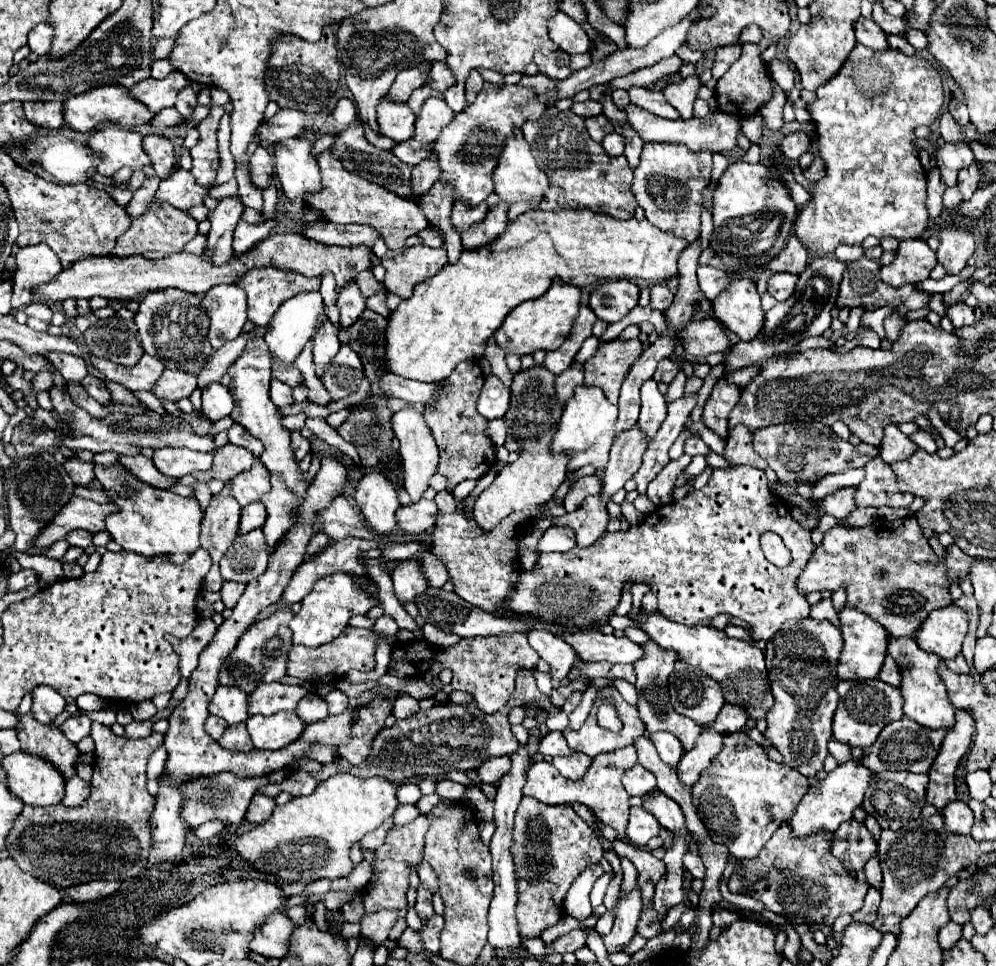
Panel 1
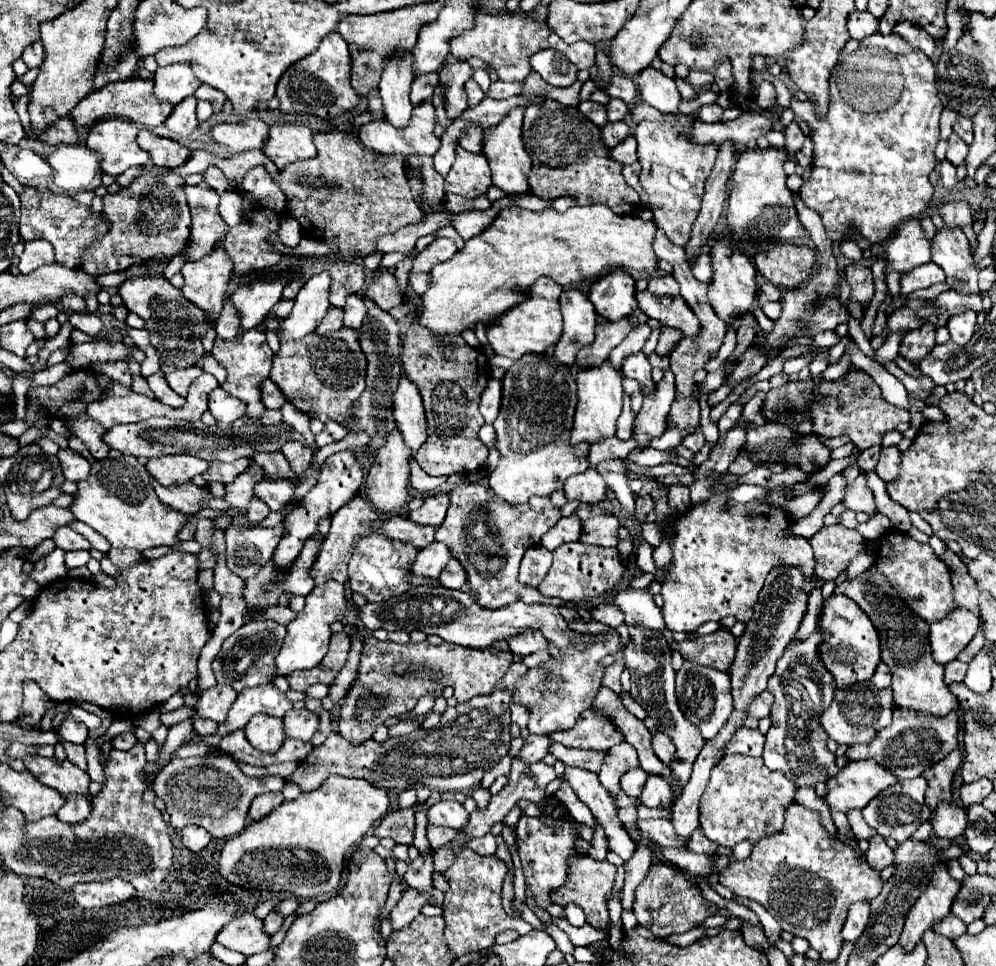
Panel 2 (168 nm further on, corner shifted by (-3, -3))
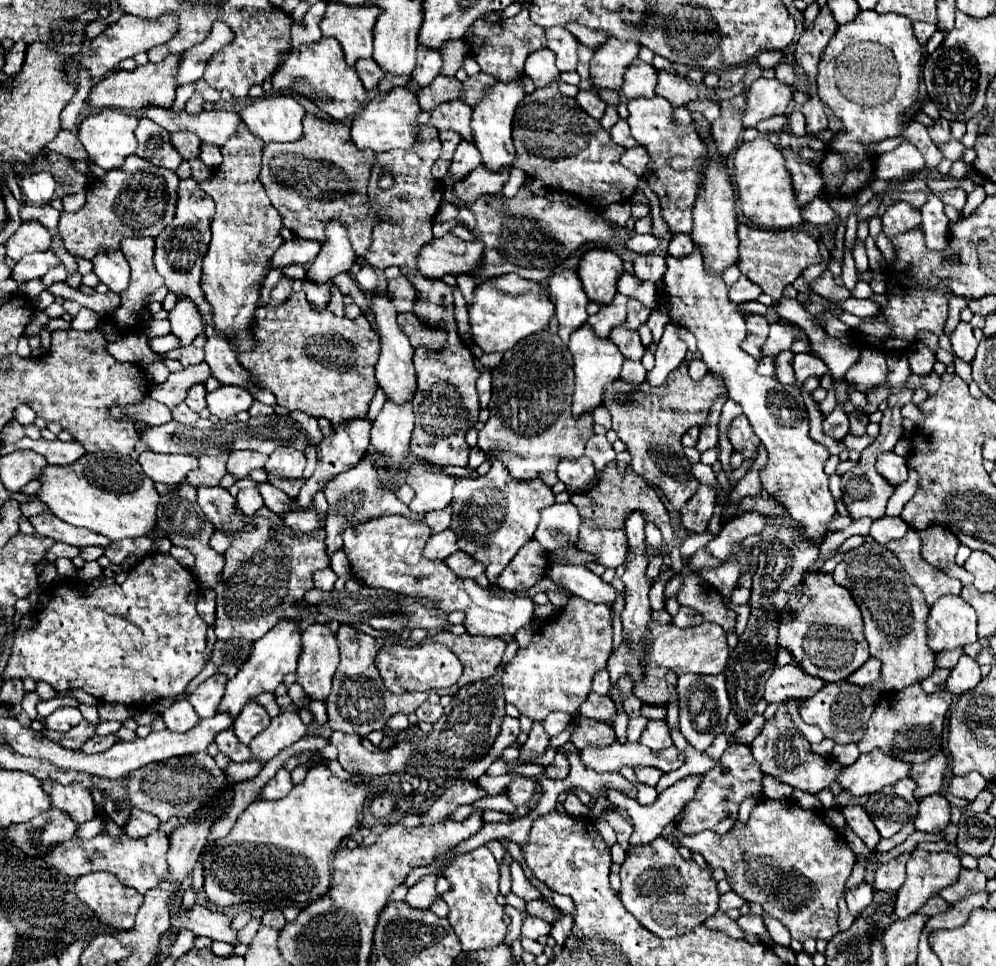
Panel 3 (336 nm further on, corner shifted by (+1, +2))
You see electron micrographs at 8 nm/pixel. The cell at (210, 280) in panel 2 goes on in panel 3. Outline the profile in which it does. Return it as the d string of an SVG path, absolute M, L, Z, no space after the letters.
M187 296L181 298L177 306L169 312L169 322L171 332L181 340L181 346L189 346L207 328L199 308Z

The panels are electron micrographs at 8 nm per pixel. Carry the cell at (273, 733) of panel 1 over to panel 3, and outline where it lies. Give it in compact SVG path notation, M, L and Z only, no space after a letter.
M249 702L247 706L243 706L239 716L235 718L233 730L243 744L249 744L257 734L261 734L269 726L269 722L271 718L265 712L265 708L255 702Z

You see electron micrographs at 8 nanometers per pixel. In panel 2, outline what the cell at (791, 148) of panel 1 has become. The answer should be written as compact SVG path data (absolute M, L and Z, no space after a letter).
M793 121L793 123L789 123L789 125L785 127L785 139L787 139L785 149L787 149L787 153L789 153L789 155L795 155L797 151L801 151L801 145L803 145L805 135L803 135L801 127L799 127L795 121Z

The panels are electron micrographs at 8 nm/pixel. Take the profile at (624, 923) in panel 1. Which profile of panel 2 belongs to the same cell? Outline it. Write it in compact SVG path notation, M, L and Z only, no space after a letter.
M639 845L635 855L625 863L625 885L623 885L623 897L621 903L625 909L631 909L633 903L633 891L635 887L645 879L649 867L653 861L653 849L649 845Z

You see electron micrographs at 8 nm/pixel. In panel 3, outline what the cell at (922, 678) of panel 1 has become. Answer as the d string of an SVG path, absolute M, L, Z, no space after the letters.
M861 544L843 556L837 564L833 578L847 588L863 612L865 638L873 658L883 662L881 680L887 692L899 692L907 686L921 684L935 670L935 652L927 646L925 620L929 608L923 602L919 588L903 574L899 560L883 544Z

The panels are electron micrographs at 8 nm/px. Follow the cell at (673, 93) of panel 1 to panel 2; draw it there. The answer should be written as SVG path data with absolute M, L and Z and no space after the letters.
M647 67L639 73L637 79L639 97L661 113L675 113L681 101L681 93L675 87L675 81L655 67Z

